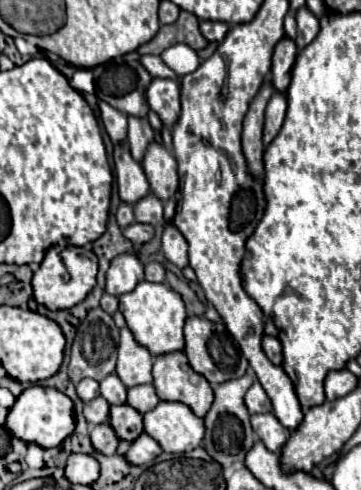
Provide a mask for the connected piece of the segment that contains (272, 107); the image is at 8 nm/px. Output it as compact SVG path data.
M275 92L273 98L267 104L265 110L265 130L263 130L263 144L269 146L271 140L279 134L283 120L285 120L285 110L287 110L287 98L283 98L285 92Z

